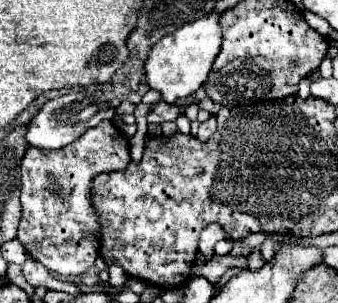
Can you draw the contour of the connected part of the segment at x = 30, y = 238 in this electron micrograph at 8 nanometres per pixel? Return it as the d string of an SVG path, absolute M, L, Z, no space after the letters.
M110 122L86 130L78 140L62 150L28 148L22 160L22 222L18 240L28 256L42 262L60 276L88 272L98 258L98 216L90 204L90 182L100 172L124 170L130 162L124 134Z

